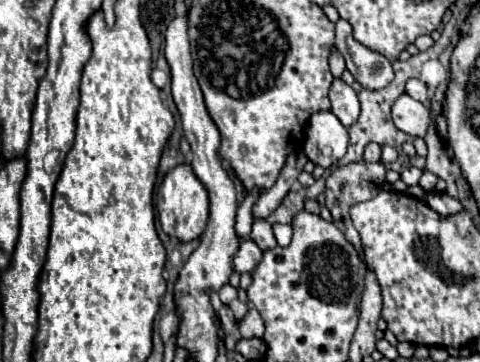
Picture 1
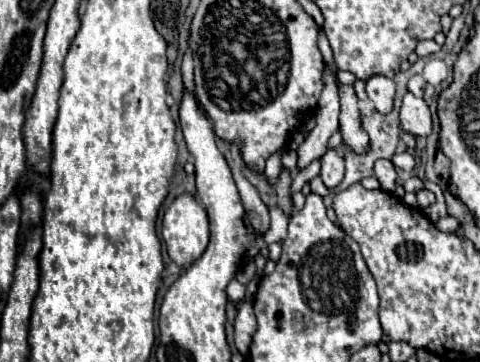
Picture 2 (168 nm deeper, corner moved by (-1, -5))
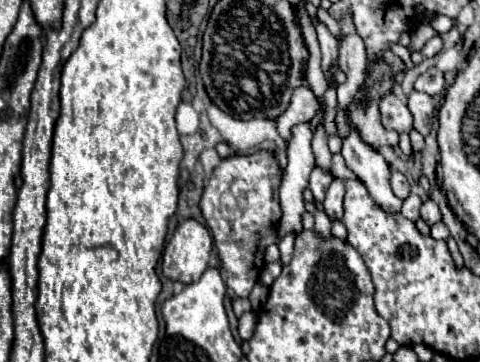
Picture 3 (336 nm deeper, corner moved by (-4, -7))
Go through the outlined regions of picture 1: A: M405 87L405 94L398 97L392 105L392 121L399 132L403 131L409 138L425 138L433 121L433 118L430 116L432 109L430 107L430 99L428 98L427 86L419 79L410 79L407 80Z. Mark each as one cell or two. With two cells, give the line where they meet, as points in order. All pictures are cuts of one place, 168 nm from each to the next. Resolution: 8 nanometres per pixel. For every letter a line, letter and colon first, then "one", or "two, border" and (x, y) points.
A: two, border (404, 94), (408, 94), (429, 106)

